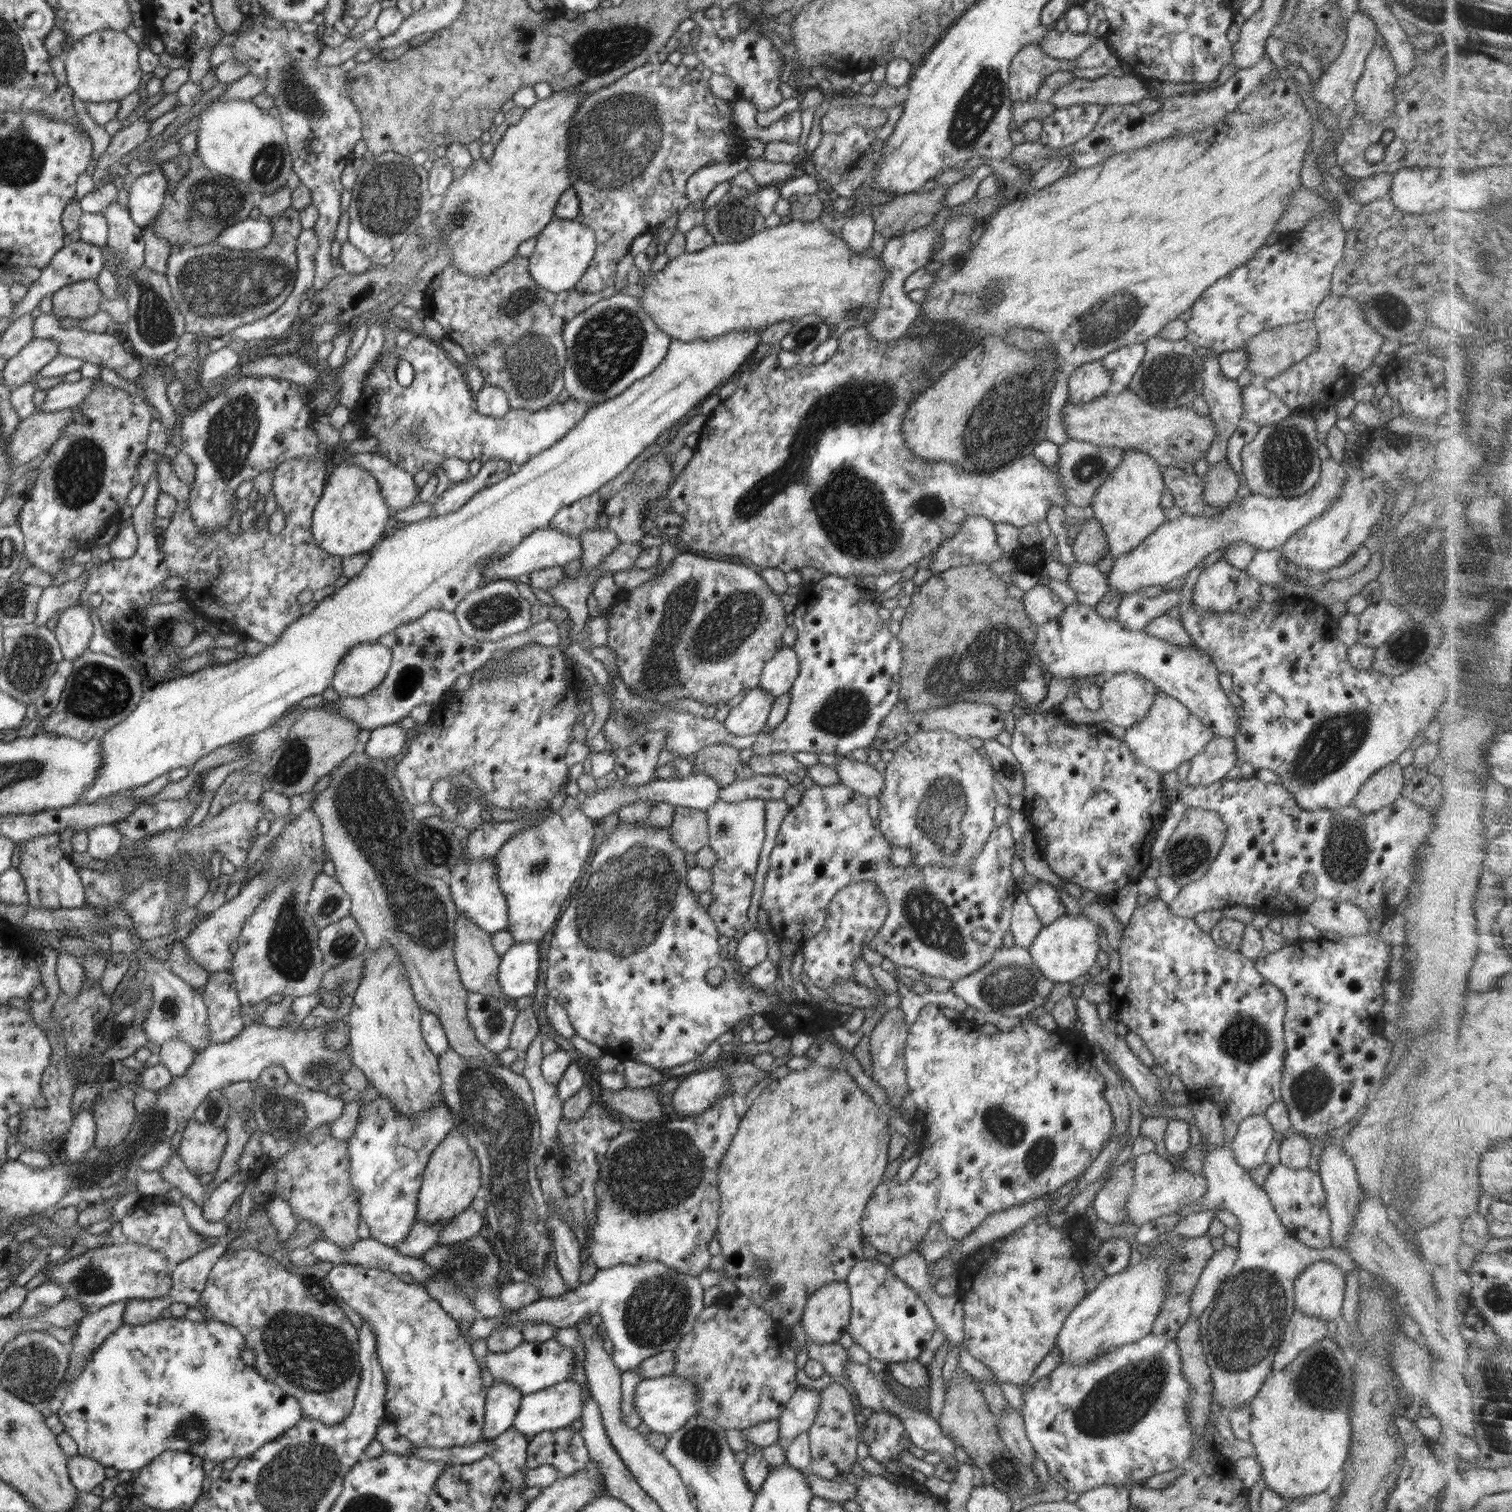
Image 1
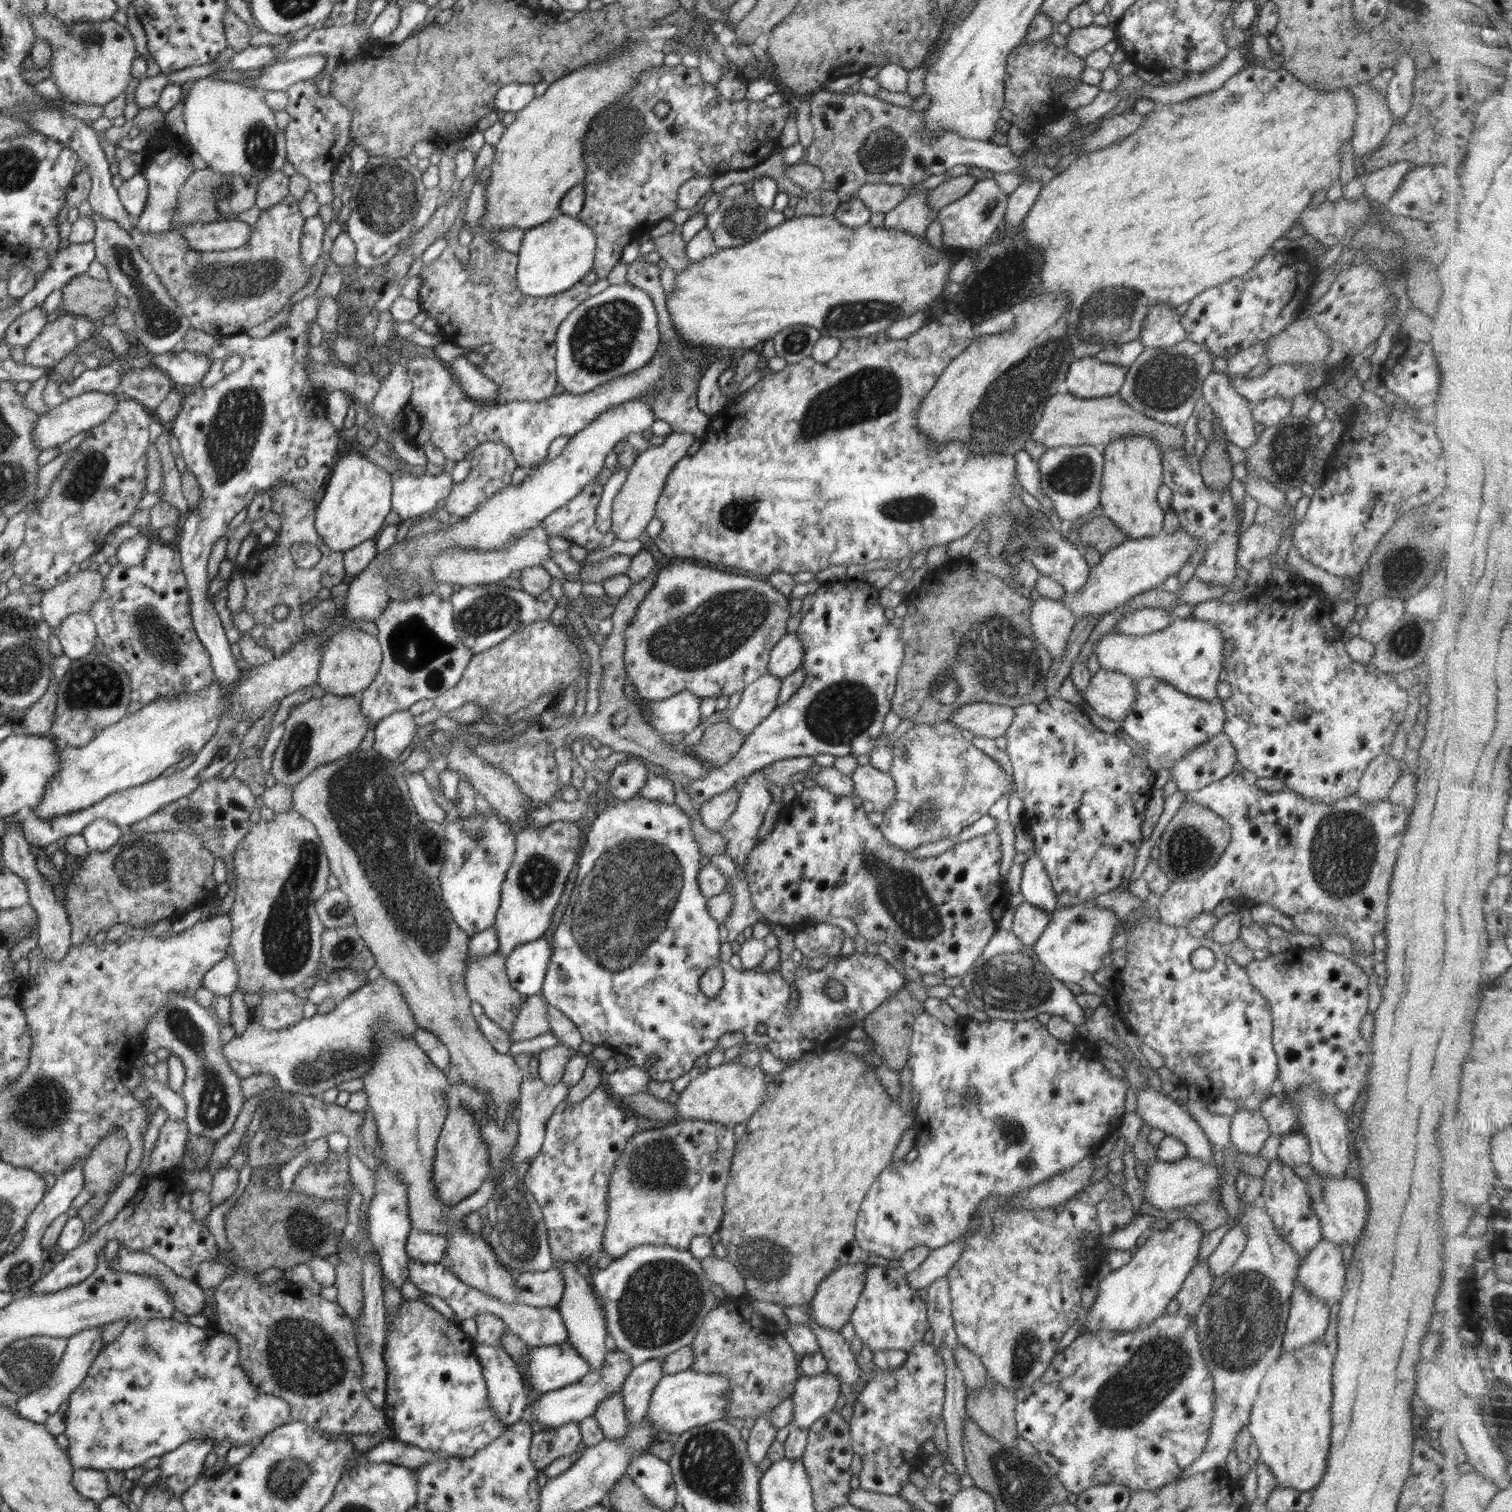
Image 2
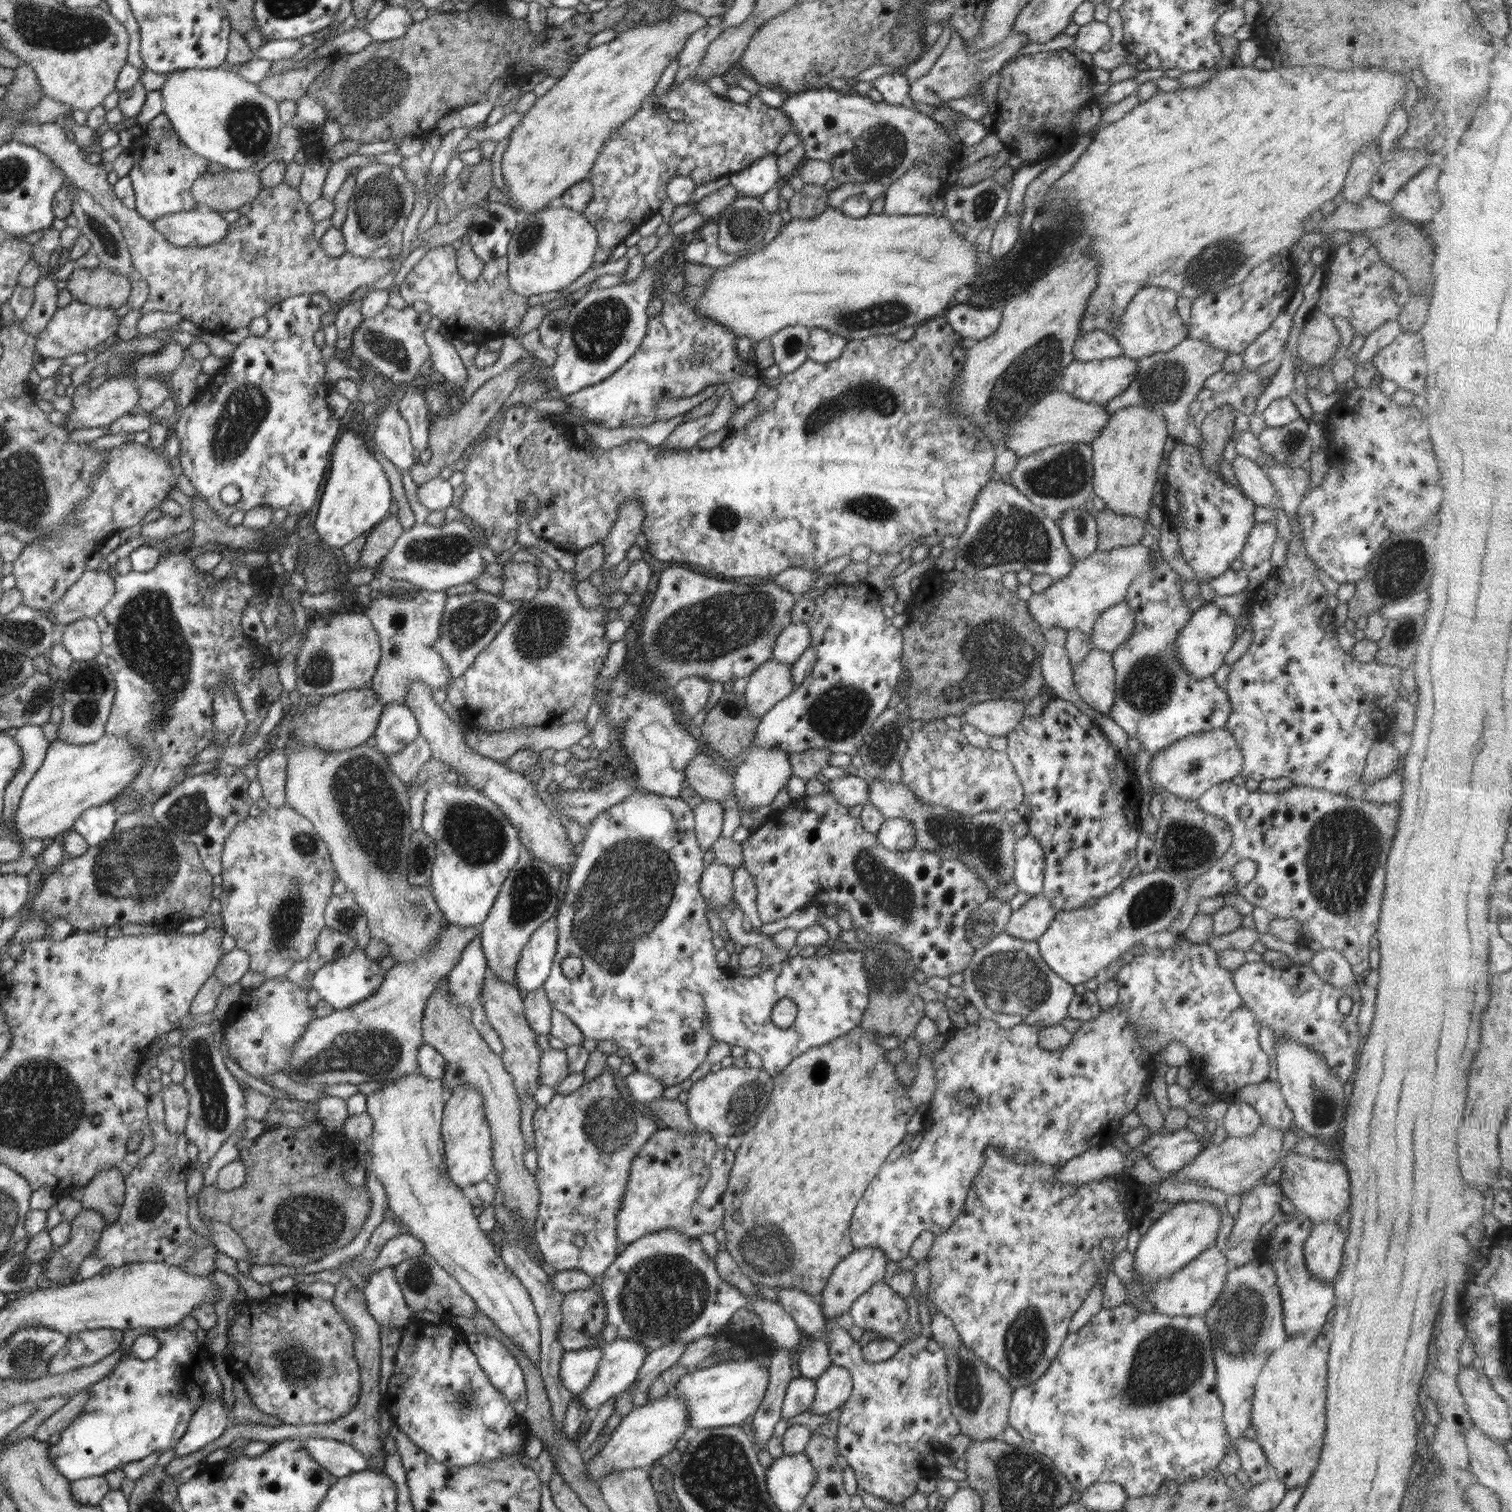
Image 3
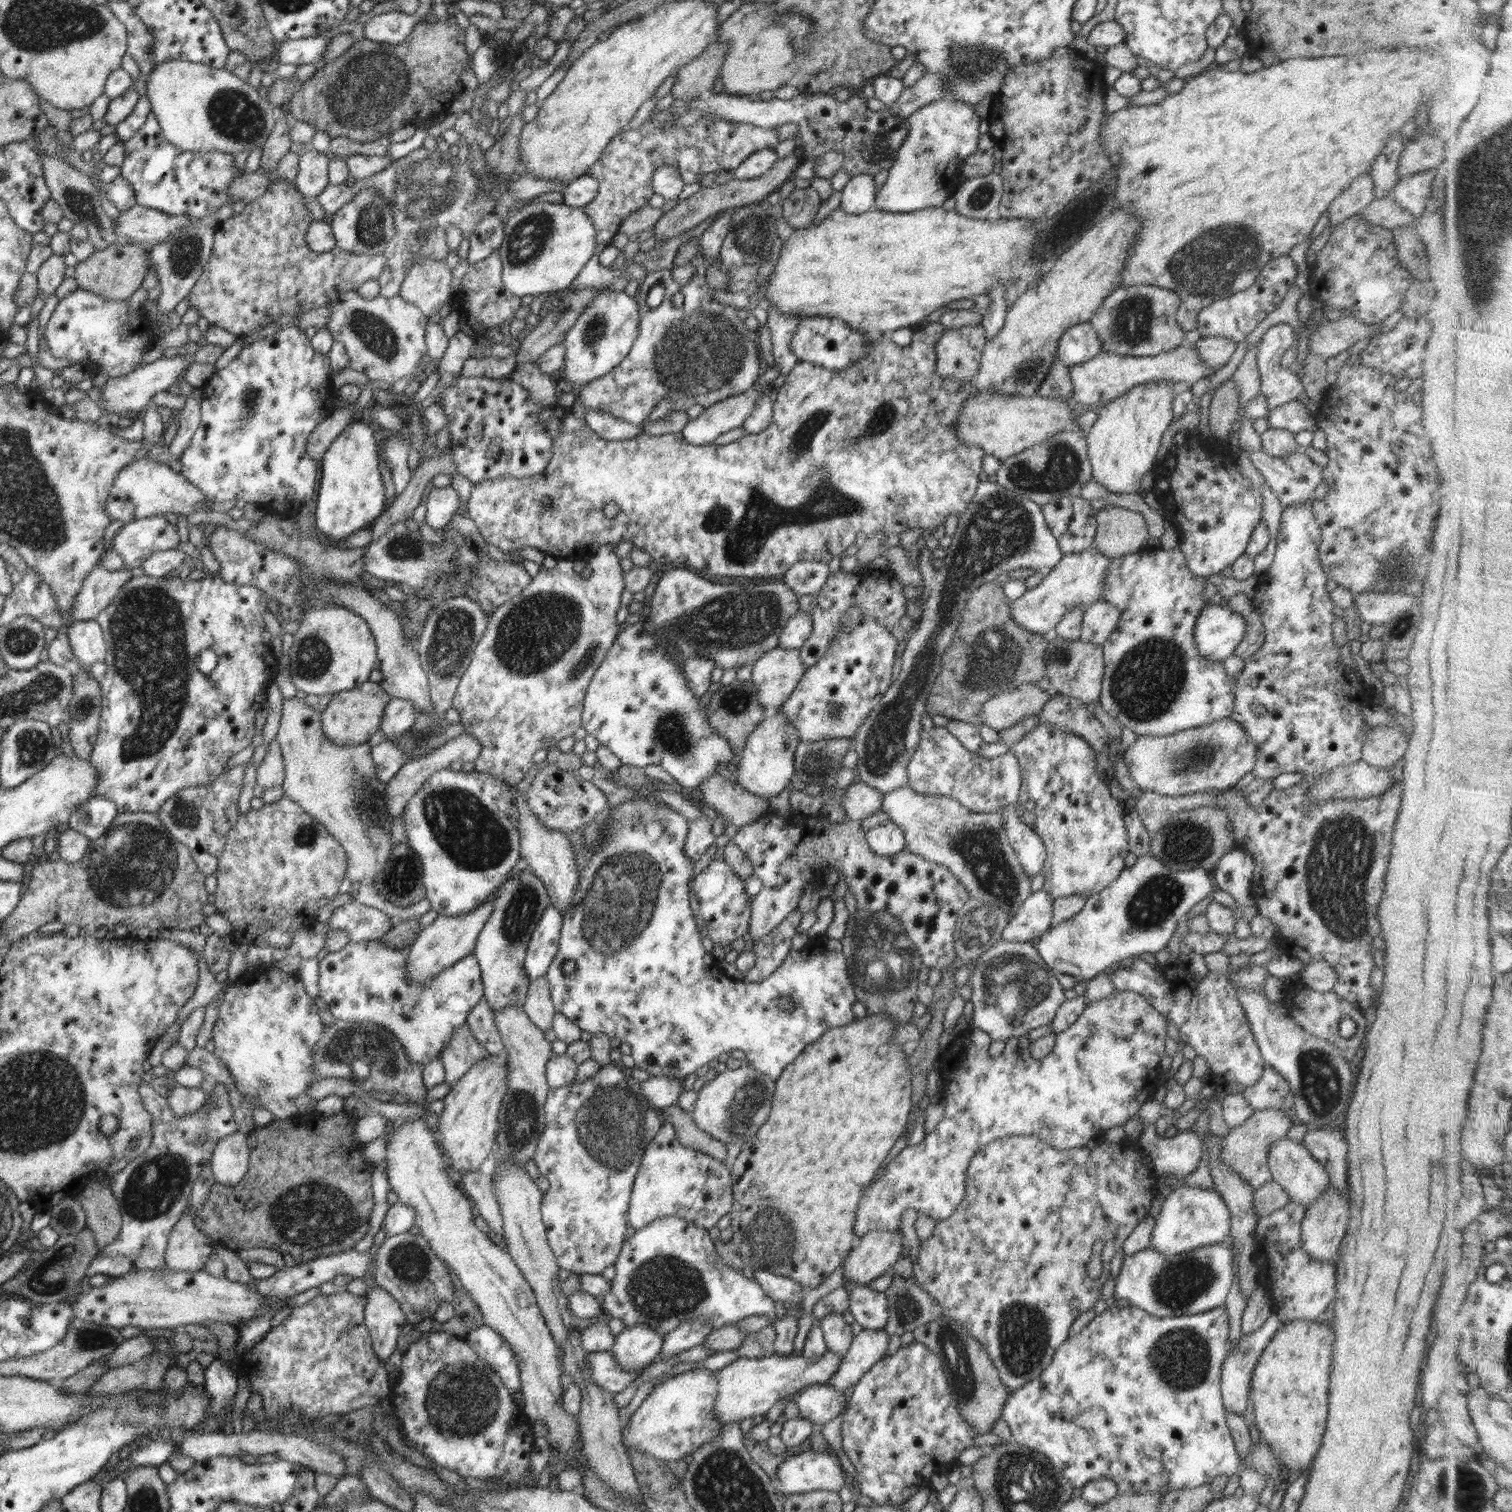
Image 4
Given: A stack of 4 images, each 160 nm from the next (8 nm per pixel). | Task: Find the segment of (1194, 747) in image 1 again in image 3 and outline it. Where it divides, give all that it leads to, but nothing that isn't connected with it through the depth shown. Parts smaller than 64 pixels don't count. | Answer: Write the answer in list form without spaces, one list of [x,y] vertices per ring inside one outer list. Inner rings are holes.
[[[1154,559],[1148,564],[1132,580],[1124,598],[1134,613],[1132,632],[1112,653],[1116,692],[1108,715],[1151,755],[1191,734],[1226,726],[1231,713],[1226,691],[1213,678],[1190,678],[1177,657],[1177,636],[1192,617],[1189,604],[1181,594],[1184,581],[1164,559]]]

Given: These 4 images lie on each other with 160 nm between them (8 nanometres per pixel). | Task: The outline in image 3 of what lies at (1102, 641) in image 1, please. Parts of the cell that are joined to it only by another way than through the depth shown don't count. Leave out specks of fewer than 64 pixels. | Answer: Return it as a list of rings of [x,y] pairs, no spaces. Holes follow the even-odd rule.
[[[1212,602],[1202,605],[1200,609],[1193,612],[1175,642],[1177,657],[1181,660],[1180,664],[1186,668],[1186,672],[1190,674],[1190,678],[1194,680],[1213,678],[1224,664],[1224,656],[1234,646],[1239,632],[1239,621],[1224,614]]]

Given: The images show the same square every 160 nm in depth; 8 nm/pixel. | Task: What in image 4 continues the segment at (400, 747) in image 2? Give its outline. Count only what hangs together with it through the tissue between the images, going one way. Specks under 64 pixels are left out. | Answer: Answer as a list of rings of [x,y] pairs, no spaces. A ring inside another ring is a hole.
[[[392,697],[385,706],[381,720],[381,730],[386,740],[395,742],[396,739],[401,739],[411,729],[417,713],[409,700]]]

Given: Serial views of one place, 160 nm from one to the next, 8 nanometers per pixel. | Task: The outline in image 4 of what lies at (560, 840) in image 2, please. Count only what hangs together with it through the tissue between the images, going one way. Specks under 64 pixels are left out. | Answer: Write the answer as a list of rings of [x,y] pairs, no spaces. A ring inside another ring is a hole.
[[[529,867],[510,875],[500,885],[492,914],[480,931],[473,950],[481,972],[483,998],[490,1009],[500,1011],[507,1006],[523,1006],[530,981],[524,970],[528,943],[548,905],[544,883]]]

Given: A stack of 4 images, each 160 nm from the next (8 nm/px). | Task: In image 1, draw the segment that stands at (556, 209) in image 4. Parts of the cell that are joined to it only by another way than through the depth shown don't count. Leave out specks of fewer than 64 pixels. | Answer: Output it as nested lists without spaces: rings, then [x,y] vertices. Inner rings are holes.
[[[554,217],[535,237],[536,244],[528,265],[532,280],[554,293],[574,289],[595,255],[594,231],[575,220]]]

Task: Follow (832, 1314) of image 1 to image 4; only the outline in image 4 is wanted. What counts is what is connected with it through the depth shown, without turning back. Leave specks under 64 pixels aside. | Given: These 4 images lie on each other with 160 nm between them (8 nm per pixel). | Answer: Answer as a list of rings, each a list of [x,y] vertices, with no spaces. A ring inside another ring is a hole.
[[[868,1231],[860,1239],[860,1245],[852,1248],[844,1260],[844,1280],[861,1285],[891,1273],[896,1260],[901,1256],[903,1233],[900,1231]]]

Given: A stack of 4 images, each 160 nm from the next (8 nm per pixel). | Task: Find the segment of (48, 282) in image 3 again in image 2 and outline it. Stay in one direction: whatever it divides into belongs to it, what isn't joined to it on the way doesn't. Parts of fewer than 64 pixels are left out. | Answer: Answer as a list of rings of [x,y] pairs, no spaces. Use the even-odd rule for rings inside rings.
[[[42,305],[32,307],[16,317],[6,329],[4,342],[10,347],[28,347],[41,330],[45,328],[47,315],[42,311]]]

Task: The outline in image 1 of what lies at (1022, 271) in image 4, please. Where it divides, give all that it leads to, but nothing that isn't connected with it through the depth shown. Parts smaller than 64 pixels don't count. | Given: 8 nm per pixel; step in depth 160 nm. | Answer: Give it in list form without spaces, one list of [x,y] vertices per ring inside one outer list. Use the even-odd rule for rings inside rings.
[[[792,219],[786,224],[779,224],[774,227],[764,228],[746,240],[737,243],[714,243],[698,252],[685,252],[672,260],[669,260],[666,267],[656,273],[656,275],[648,277],[652,281],[646,285],[644,293],[640,297],[643,309],[652,317],[656,326],[660,327],[662,332],[668,334],[668,337],[682,342],[694,341],[710,341],[714,337],[724,337],[730,333],[740,333],[742,331],[758,331],[759,328],[764,331],[767,326],[781,322],[781,320],[799,319],[809,314],[817,314],[821,316],[830,329],[831,337],[838,339],[844,332],[848,331],[855,325],[864,325],[873,316],[875,310],[879,307],[879,298],[881,288],[883,288],[883,280],[885,277],[885,268],[880,257],[873,255],[872,248],[870,252],[855,253],[851,246],[847,245],[841,238],[828,231],[824,225],[812,223],[812,221],[801,221]]]

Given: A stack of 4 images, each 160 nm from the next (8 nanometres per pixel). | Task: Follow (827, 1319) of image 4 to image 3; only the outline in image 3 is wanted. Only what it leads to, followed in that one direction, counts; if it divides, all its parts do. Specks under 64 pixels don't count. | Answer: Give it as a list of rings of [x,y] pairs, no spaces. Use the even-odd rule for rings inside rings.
[[[831,1327],[825,1340],[829,1347],[831,1364],[847,1368],[853,1380],[851,1395],[843,1404],[838,1418],[836,1437],[839,1454],[853,1468],[860,1490],[876,1495],[894,1506],[900,1506],[918,1492],[916,1484],[922,1478],[935,1476],[939,1471],[936,1455],[948,1454],[952,1441],[961,1433],[947,1397],[948,1367],[944,1348],[928,1332],[909,1335],[901,1342],[892,1358],[881,1363],[870,1363],[864,1360],[860,1344],[850,1337],[846,1329]]]

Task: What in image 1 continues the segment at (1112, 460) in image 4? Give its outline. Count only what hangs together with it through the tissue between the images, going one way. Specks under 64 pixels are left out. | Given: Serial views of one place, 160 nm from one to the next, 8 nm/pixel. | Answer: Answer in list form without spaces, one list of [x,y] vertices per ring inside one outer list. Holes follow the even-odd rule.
[[[1125,449],[1120,464],[1095,490],[1091,502],[1093,517],[1103,526],[1104,538],[1108,542],[1108,556],[1115,559],[1134,550],[1167,520],[1166,512],[1161,507],[1161,496],[1165,489],[1159,464],[1142,451]]]

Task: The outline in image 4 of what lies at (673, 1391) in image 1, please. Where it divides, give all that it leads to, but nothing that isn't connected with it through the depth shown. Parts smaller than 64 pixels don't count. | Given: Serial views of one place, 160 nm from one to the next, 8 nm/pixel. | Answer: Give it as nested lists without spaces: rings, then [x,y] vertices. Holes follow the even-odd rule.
[[[826,1349],[825,1353],[815,1361],[807,1359],[802,1354],[768,1355],[762,1358],[738,1358],[736,1361],[722,1368],[720,1371],[714,1372],[717,1378],[717,1400],[715,1400],[715,1415],[722,1424],[731,1422],[740,1422],[745,1418],[754,1418],[767,1414],[768,1410],[779,1400],[784,1400],[789,1397],[790,1400],[804,1390],[807,1386],[813,1384],[826,1384],[837,1373],[840,1368],[842,1357]]]

